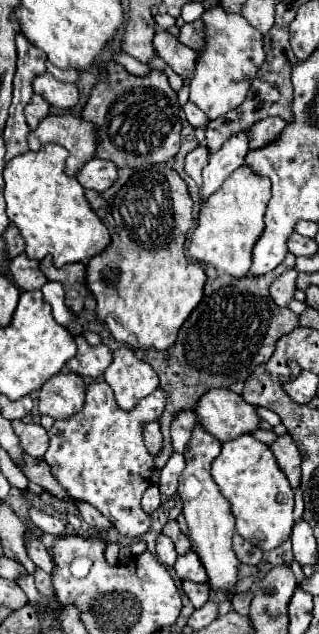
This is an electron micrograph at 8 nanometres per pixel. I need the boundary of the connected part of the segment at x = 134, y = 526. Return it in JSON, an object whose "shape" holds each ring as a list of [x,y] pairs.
{"shape":[[[95,379],[87,385],[85,405],[79,413],[65,421],[55,421],[49,429],[49,449],[45,461],[51,467],[53,477],[73,499],[83,499],[99,509],[119,531],[119,535],[139,537],[147,533],[151,517],[141,509],[141,495],[151,483],[153,457],[143,445],[141,427],[151,417],[161,417],[165,407],[165,393],[155,393],[141,399],[135,409],[123,411],[115,403],[111,387],[103,379]]]}

